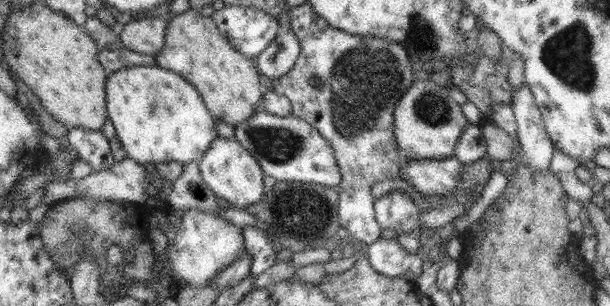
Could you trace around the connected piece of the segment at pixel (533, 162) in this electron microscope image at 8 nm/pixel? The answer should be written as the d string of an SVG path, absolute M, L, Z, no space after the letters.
M525 82L519 90L512 92L511 105L518 126L517 135L523 162L527 162L534 175L549 171L556 149L549 139L533 93Z

